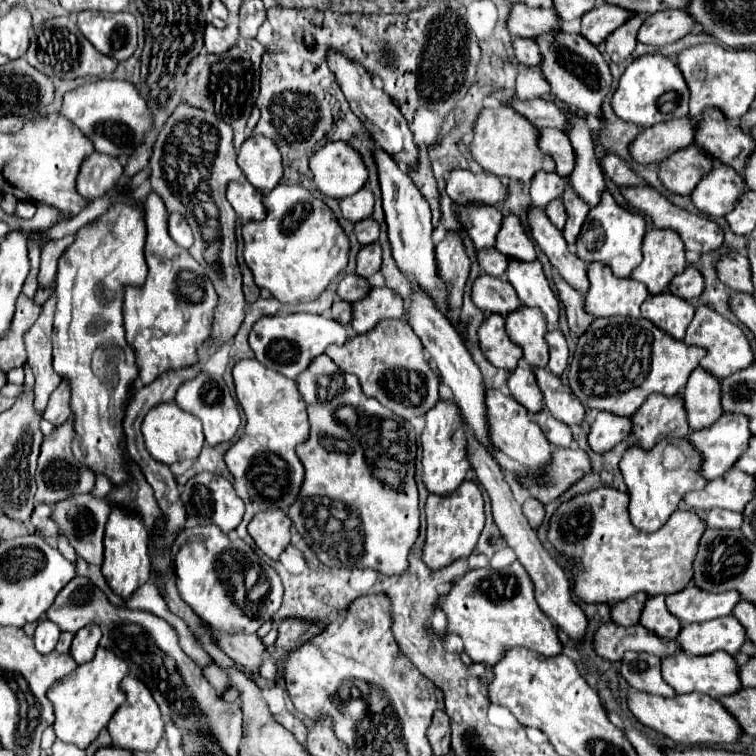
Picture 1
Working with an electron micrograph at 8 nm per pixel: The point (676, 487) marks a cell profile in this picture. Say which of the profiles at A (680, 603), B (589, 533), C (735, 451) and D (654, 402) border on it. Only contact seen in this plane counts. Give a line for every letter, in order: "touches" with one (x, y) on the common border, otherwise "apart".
A: apart
B: touches (641, 529)
C: touches (701, 457)
D: touches (659, 441)

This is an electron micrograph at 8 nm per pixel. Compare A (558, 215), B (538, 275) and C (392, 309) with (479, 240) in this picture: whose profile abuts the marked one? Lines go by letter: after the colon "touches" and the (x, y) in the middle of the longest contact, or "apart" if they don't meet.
A: apart
B: apart
C: apart

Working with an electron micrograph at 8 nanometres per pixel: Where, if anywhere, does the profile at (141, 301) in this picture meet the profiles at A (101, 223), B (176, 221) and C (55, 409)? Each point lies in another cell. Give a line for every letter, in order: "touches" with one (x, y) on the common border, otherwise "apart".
A: touches (135, 285)
B: touches (172, 237)
C: apart

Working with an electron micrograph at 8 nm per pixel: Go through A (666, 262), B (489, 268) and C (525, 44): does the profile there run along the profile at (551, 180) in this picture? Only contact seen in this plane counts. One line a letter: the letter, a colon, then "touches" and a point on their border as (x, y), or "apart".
A: apart
B: apart
C: apart

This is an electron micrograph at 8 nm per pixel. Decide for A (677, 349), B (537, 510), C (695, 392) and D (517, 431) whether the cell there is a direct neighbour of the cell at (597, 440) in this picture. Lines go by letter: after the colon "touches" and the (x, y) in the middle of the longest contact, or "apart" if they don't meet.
A: touches (613, 413)
B: apart
C: apart
D: apart

